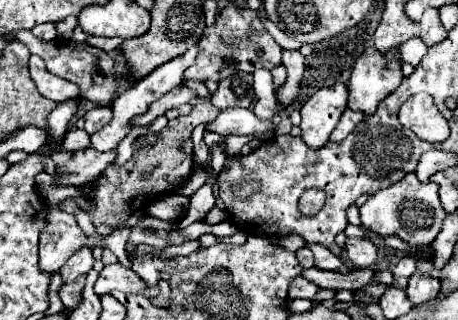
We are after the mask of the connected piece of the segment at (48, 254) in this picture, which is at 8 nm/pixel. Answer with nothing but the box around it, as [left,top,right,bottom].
[39,209,105,273]

